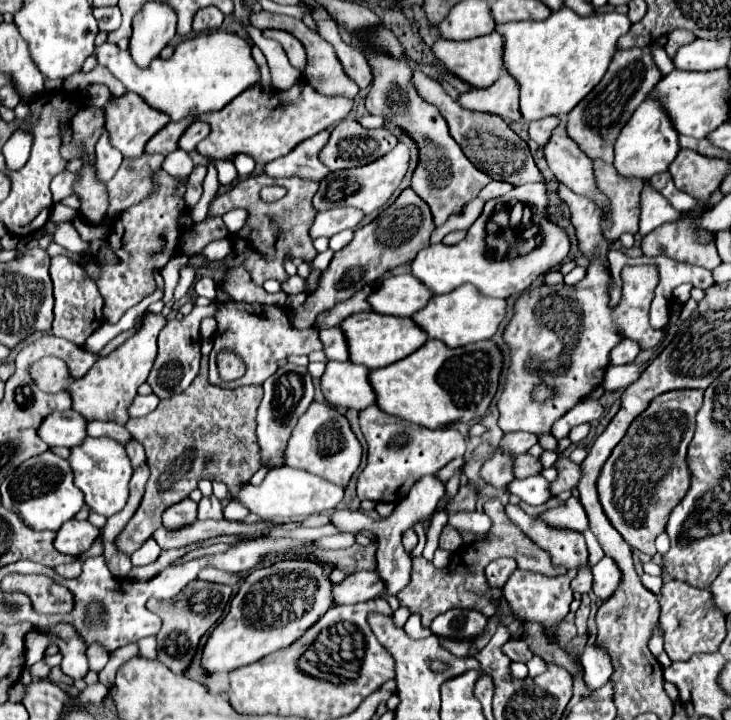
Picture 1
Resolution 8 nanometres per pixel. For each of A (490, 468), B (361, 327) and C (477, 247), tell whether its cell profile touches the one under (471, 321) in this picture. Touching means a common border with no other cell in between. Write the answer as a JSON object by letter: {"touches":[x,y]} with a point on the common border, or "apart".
{"A":"apart","B":{"touches":[419,327]},"C":{"touches":[474,287]}}

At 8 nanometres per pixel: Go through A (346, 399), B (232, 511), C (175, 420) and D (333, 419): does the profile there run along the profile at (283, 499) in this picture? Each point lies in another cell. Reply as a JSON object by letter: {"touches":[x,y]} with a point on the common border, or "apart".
{"A":"apart","B":{"touches":[241,504]},"C":{"touches":[238,486]},"D":{"touches":[314,475]}}

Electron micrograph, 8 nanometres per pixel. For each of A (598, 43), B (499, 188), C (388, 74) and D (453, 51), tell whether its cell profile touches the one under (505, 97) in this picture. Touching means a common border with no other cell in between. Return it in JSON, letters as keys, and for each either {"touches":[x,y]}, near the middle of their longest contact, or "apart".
{"A":{"touches":[517,92]},"B":"apart","C":"apart","D":{"touches":[490,84]}}

